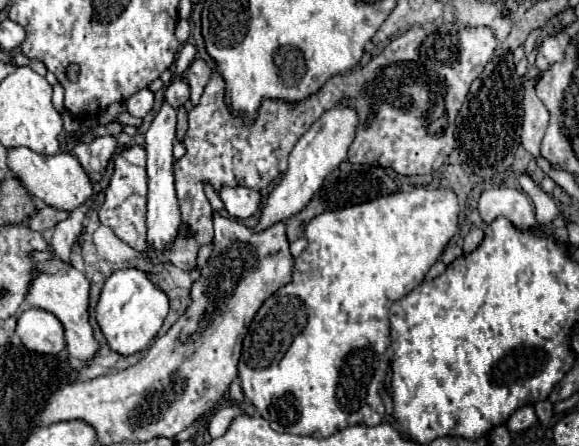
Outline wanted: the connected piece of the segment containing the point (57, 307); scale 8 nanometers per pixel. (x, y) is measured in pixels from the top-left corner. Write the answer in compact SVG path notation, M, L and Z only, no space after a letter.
M45 255L41 257L41 277L33 281L33 289L29 289L27 301L53 313L63 323L67 351L71 357L85 363L95 359L95 355L99 353L99 341L95 339L95 331L89 323L89 281L83 273L63 265L59 259L49 259L49 255Z

